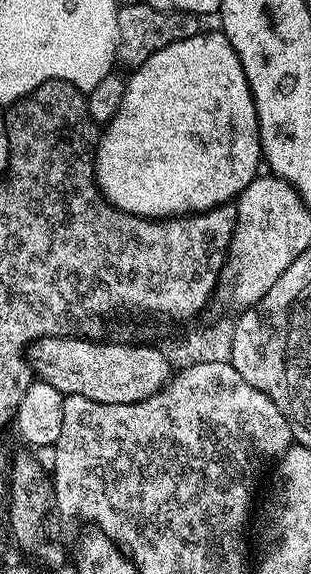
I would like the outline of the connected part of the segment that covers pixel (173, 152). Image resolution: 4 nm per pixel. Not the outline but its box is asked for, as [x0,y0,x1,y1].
[94,31,263,217]

